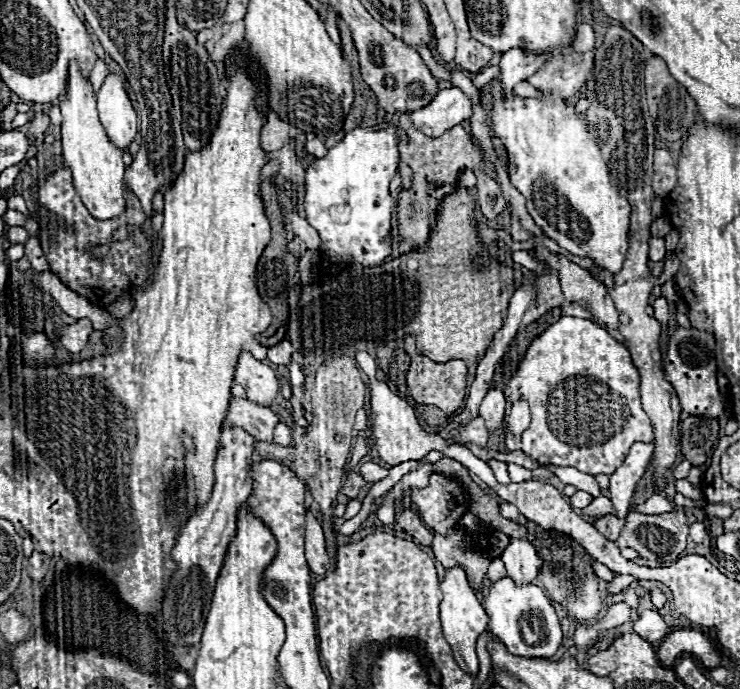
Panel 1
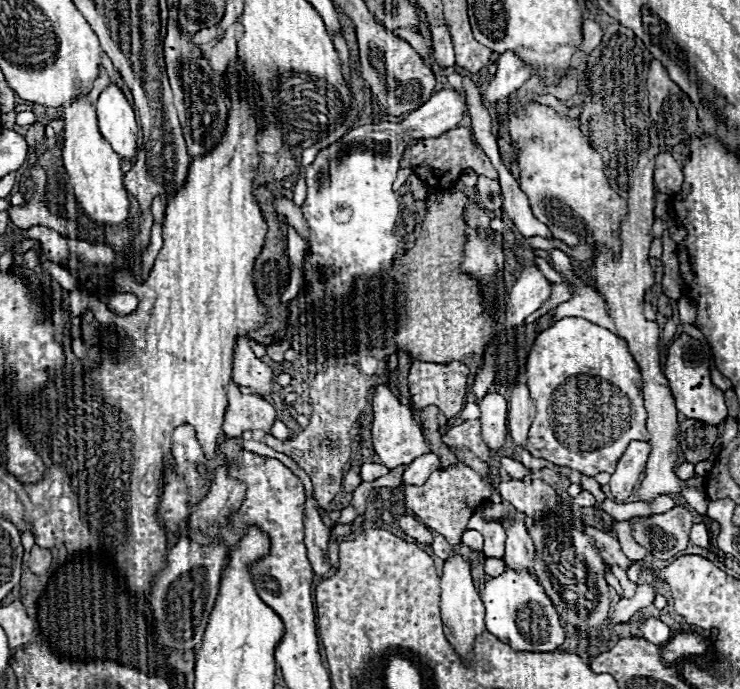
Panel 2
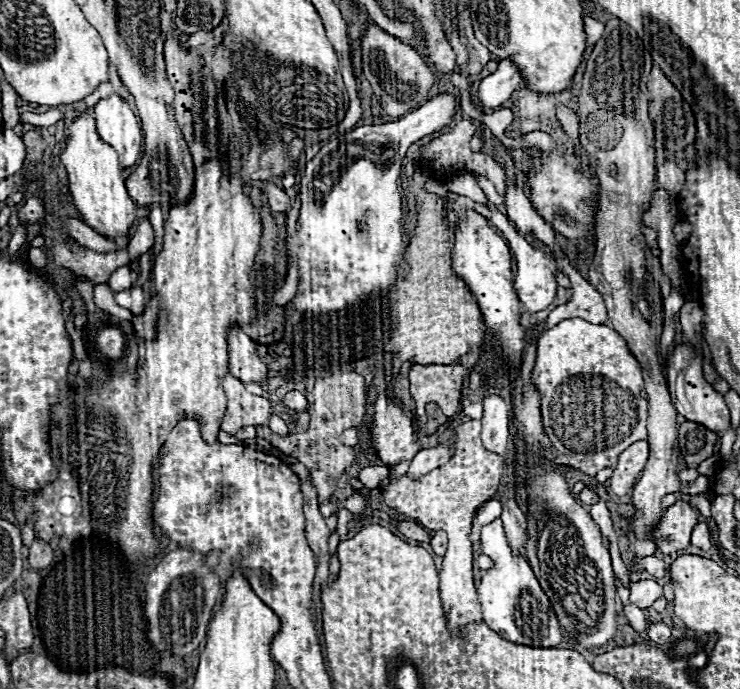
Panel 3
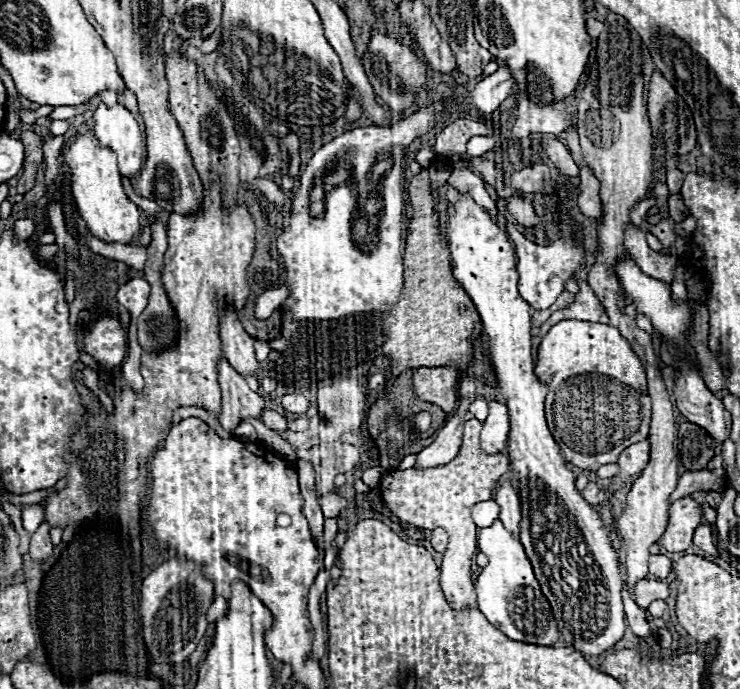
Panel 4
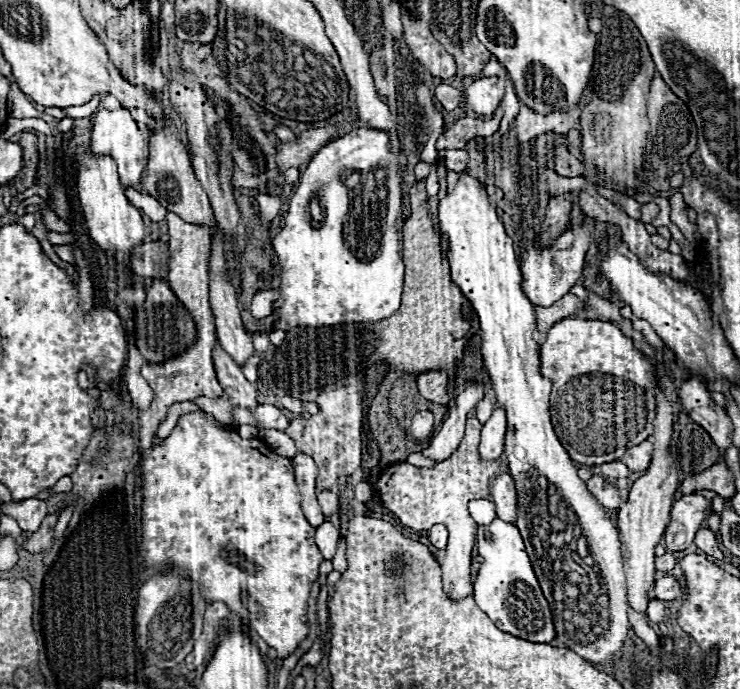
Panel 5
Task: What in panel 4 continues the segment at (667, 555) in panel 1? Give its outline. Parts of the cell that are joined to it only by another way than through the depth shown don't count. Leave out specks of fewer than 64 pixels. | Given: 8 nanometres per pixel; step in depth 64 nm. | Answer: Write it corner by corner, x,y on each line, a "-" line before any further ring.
680,498
670,504
668,510
668,526
658,540
668,552
682,552
692,544
692,536
696,526
700,526
702,508
692,498

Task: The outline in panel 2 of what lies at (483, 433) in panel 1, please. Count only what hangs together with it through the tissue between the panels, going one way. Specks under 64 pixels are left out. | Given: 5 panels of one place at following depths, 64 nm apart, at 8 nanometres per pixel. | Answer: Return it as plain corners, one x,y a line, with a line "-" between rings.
468,420
460,426
454,426
446,434
446,444
458,446
458,448
468,448
472,450
480,460
484,460
490,468
494,468
490,450
486,442
482,440
482,430
480,430
480,420

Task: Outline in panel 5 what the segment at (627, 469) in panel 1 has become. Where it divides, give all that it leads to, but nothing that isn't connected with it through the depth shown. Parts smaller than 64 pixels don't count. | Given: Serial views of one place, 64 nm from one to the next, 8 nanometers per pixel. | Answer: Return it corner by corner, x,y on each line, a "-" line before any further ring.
644,440
642,444
638,446
632,446
624,452
624,456
620,458
620,462
624,462
628,466
630,472
642,472
648,468
650,460
652,460
652,442

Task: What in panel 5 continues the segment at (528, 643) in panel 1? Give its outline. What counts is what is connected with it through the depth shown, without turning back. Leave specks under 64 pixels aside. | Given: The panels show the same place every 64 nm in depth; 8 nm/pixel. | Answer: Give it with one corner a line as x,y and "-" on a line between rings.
496,518
490,526
478,528
476,548
478,554
484,558
484,562
480,564
480,572
474,580
474,598
480,610
484,610
502,632
508,632
528,642
552,642
556,636
552,612
546,598
542,596
518,528

